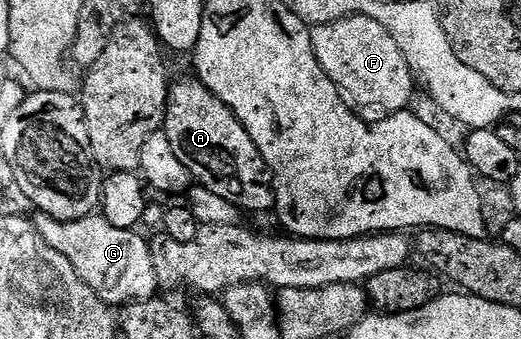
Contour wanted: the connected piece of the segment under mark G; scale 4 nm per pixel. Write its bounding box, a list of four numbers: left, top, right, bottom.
[32,213,158,307]

